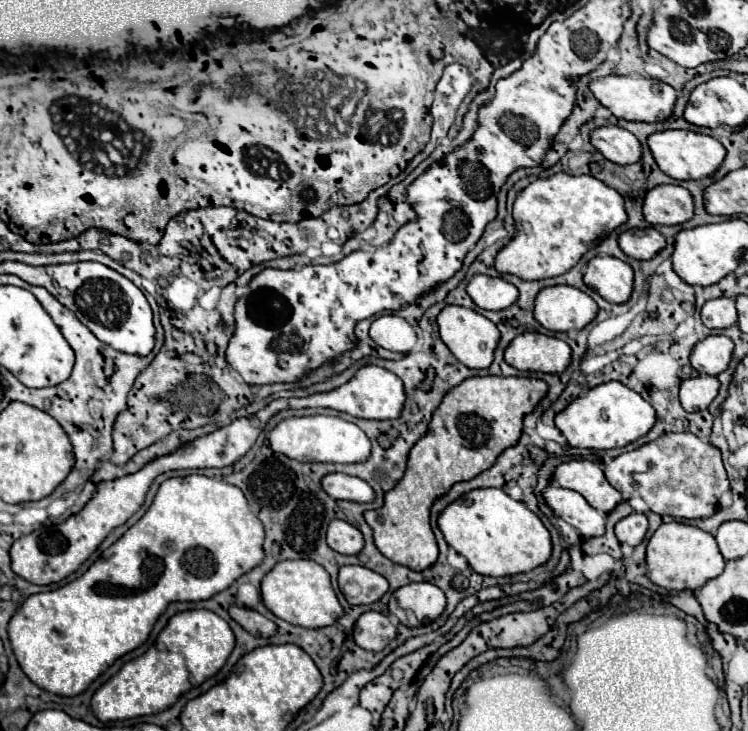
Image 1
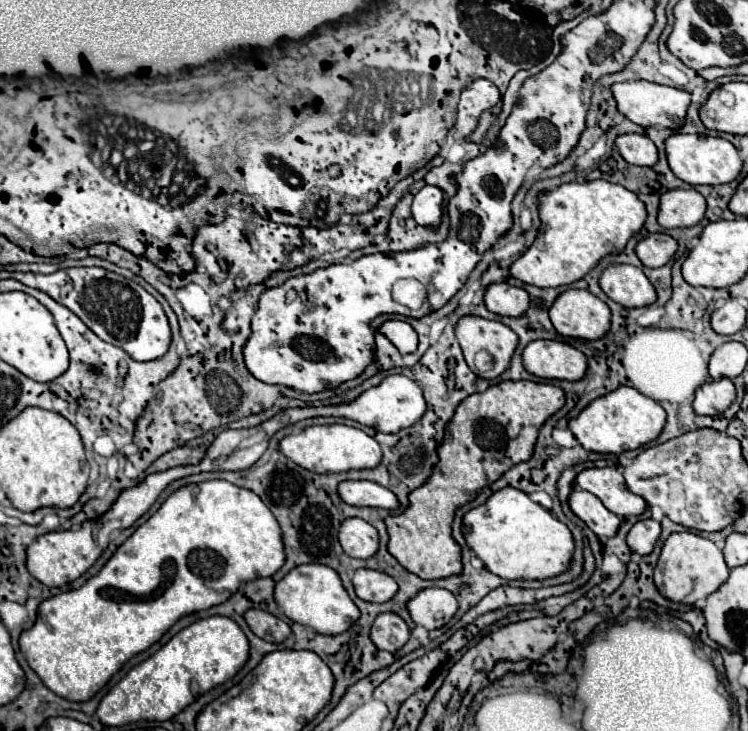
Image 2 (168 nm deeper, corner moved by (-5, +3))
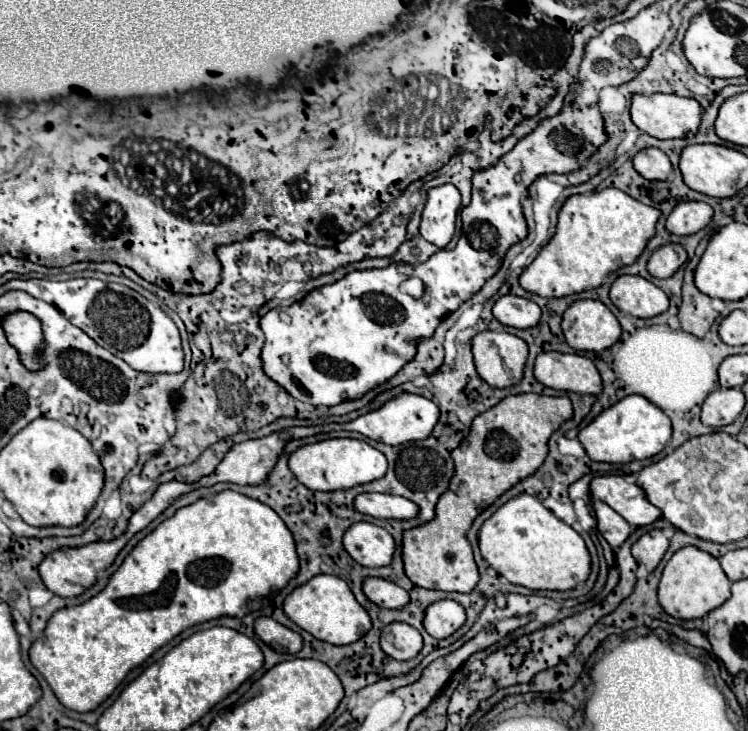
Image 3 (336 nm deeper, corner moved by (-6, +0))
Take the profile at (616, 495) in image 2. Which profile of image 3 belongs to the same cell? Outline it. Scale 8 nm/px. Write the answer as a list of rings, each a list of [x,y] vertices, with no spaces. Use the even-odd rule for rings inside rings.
[[[597,476],[589,484],[591,494],[609,504],[631,526],[647,526],[661,516],[637,484],[627,482],[623,476]]]

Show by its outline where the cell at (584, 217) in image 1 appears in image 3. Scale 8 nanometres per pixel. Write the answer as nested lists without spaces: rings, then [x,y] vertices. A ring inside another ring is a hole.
[[[617,188],[569,196],[559,210],[553,238],[523,270],[519,284],[527,292],[547,298],[561,298],[597,288],[607,274],[633,264],[639,258],[647,240],[655,234],[659,216],[661,212],[657,208],[639,202]]]

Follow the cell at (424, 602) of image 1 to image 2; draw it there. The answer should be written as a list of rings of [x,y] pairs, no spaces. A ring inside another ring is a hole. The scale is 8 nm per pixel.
[[[430,587],[422,589],[414,599],[410,599],[408,611],[416,625],[426,629],[440,629],[458,611],[458,601],[450,591]]]

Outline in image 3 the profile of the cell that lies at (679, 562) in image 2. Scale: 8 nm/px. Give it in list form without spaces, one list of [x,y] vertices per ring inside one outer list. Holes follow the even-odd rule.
[[[695,546],[679,548],[667,566],[663,568],[661,582],[659,582],[659,604],[663,610],[675,618],[693,620],[703,618],[709,610],[721,606],[731,596],[731,580],[723,572],[719,560],[705,550]]]

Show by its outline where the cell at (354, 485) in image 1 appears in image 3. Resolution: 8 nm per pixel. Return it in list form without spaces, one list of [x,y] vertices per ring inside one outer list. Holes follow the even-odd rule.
[[[365,492],[355,496],[353,500],[355,510],[373,518],[393,518],[393,520],[409,520],[417,516],[417,506],[411,500],[405,500],[403,496],[395,494],[377,494],[377,492]]]

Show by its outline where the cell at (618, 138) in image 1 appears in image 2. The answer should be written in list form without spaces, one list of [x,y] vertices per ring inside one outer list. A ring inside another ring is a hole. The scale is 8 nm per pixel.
[[[626,133],[616,139],[616,147],[620,155],[630,163],[630,165],[644,165],[652,167],[658,161],[658,149],[648,137],[636,135],[636,133]]]

